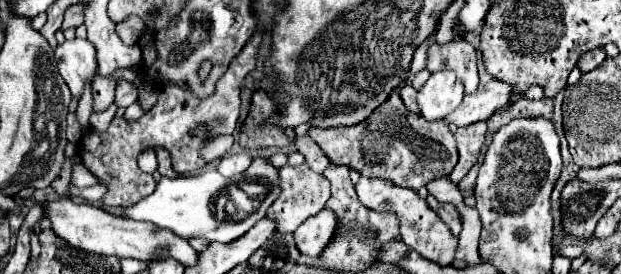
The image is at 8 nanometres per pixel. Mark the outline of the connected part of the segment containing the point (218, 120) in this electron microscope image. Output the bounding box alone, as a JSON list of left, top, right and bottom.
[81,28,265,206]

